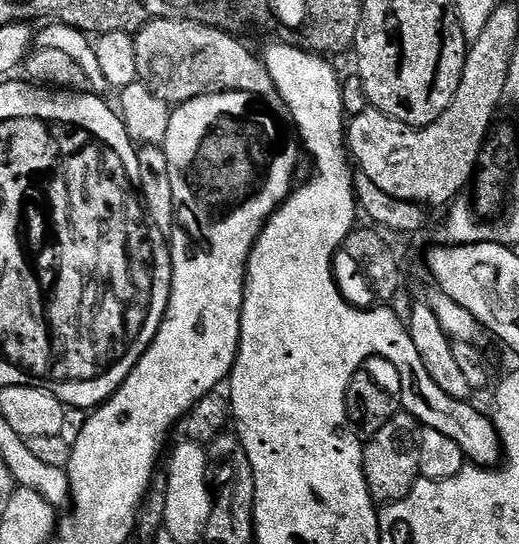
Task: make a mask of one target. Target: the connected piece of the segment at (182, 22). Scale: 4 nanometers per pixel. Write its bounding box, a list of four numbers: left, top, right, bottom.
[134,16,275,104]

